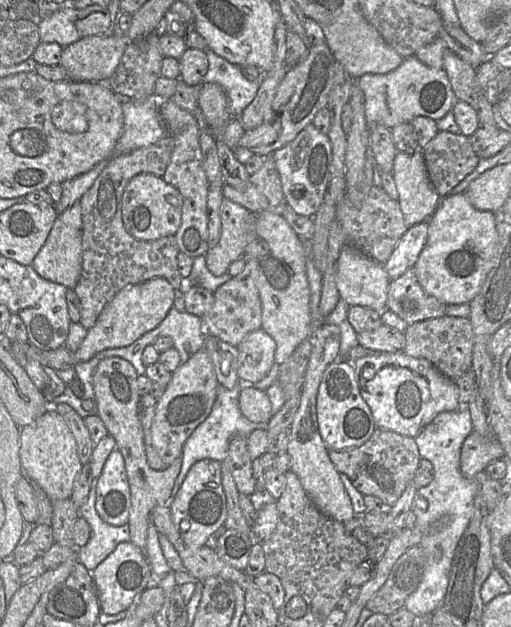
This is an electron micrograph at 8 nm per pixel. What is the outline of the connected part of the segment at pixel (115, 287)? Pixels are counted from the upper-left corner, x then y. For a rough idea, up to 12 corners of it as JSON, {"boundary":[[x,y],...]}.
{"boundary":[[167,134],[112,158],[79,200],[79,323],[93,327],[127,285],[180,289],[175,237],[137,240],[122,196],[140,173],[163,177]]}

